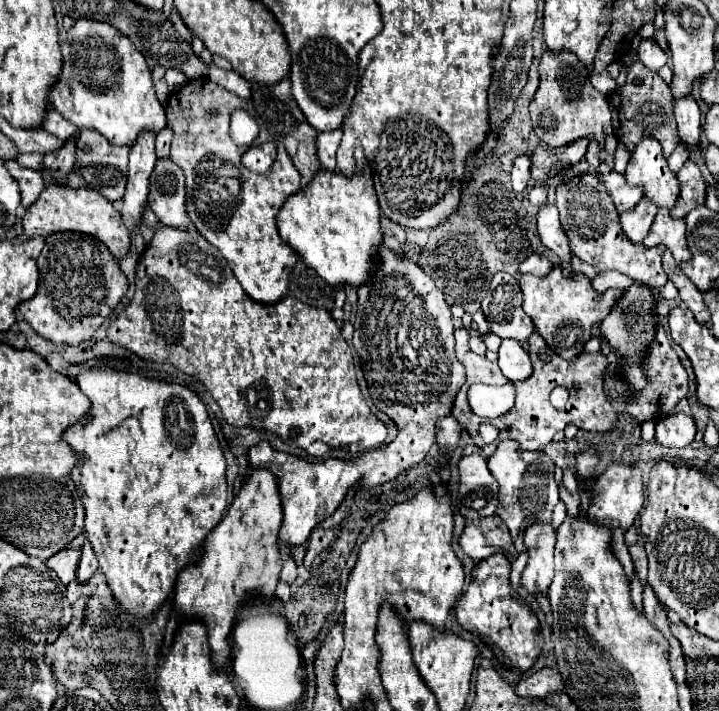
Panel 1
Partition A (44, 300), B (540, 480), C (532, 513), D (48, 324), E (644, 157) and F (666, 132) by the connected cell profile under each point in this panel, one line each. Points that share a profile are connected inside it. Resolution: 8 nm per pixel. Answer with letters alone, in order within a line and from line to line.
A D
B C
E
F

